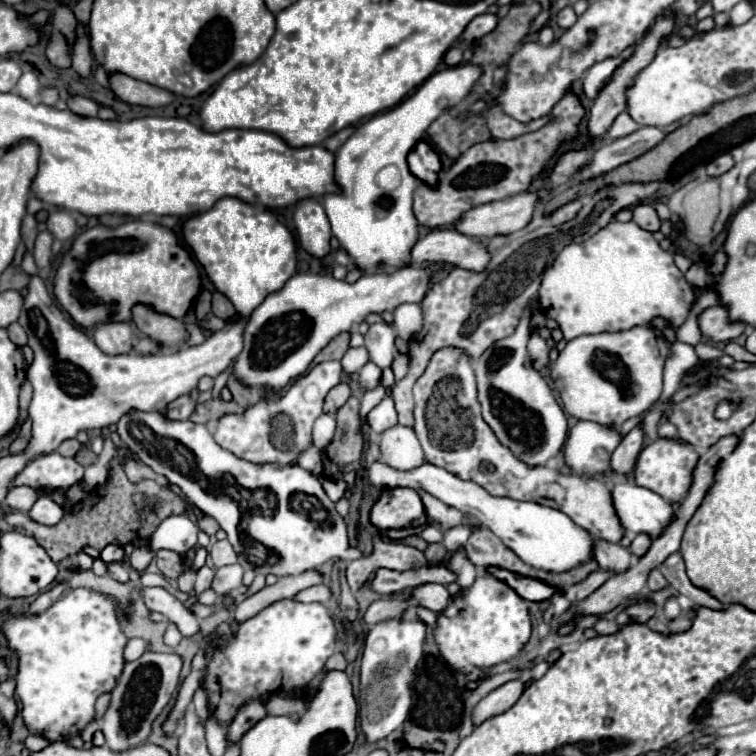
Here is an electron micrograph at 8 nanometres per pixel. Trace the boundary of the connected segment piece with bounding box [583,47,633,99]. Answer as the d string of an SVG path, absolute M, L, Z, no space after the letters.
M629 47L627 51L623 51L621 57L617 59L605 59L601 63L595 63L591 69L587 69L585 79L583 79L583 91L589 99L595 99L599 95L599 91L605 87L605 83L611 79L613 71L633 53L633 47Z

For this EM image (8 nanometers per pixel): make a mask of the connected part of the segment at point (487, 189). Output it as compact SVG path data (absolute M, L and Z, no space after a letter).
M569 89L561 101L551 109L551 119L541 129L533 133L525 133L507 141L483 141L463 155L459 155L447 171L439 173L437 185L419 183L413 197L413 211L417 215L419 225L429 229L449 227L457 223L471 207L499 201L517 193L523 193L531 187L531 181L541 175L547 167L547 161L555 155L563 141L571 141L579 137L579 123L585 115L585 107L579 97Z

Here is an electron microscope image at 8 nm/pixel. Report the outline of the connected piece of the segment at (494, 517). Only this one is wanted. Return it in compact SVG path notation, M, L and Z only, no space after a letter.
M373 461L369 467L369 473L367 473L367 481L377 491L381 491L383 487L385 489L413 487L417 491L425 491L425 493L441 499L443 503L447 503L467 515L473 515L483 527L493 531L511 551L515 551L515 555L523 563L527 563L535 569L563 573L563 571L571 571L571 569L595 559L595 555L593 555L595 539L585 529L577 527L563 511L545 507L539 503L531 503L531 501L525 503L525 501L513 501L507 497L493 497L481 485L477 485L473 481L463 481L463 479L447 473L441 467L433 467L431 463L423 463L421 467L411 469L411 471L399 471L383 461Z

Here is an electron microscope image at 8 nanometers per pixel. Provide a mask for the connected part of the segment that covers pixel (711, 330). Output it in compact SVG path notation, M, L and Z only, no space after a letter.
M713 305L707 307L699 317L699 329L705 337L709 337L713 343L719 341L731 341L735 337L739 337L745 329L745 323L729 323L729 315L725 311L725 307L721 305Z

